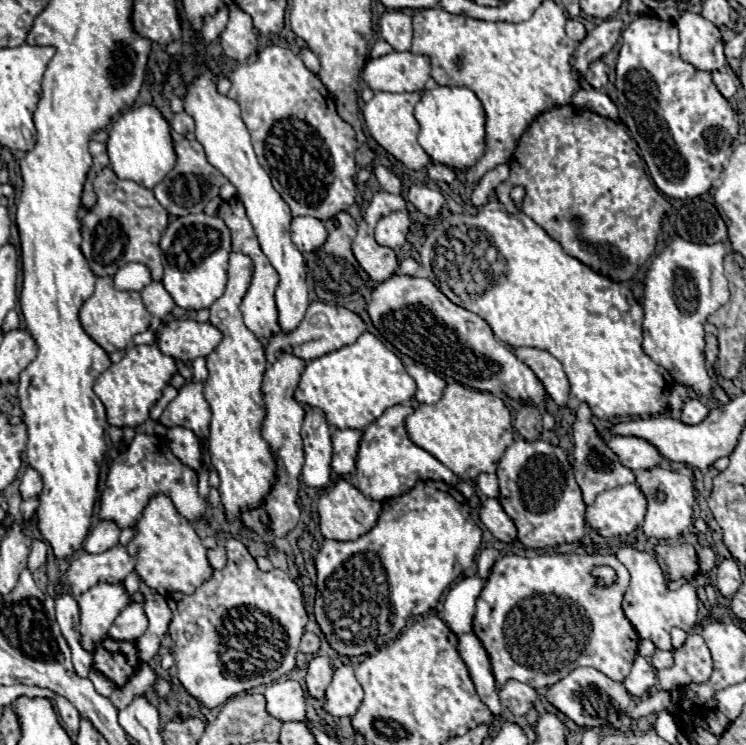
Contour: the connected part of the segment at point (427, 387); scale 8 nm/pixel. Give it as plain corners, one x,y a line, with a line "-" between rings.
412,364
406,366
406,372
416,380
416,400
424,404
434,404
440,400
442,390
444,390
444,380
438,378
432,370
428,370
422,364

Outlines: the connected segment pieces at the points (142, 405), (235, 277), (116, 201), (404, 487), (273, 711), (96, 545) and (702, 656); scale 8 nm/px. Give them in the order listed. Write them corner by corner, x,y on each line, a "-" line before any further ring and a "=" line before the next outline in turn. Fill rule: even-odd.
154,344
152,346
132,346
126,356
102,372
94,382
94,392
106,408
106,418
110,426
136,428
150,418
150,410
162,396
162,388
170,382
176,372
176,364
170,356
164,356
=
230,254
228,284
222,298
210,306
210,324
222,332
222,342
206,356
208,378
204,382
204,398
210,404
210,458
220,476
220,496
228,518
238,518
240,508
254,508
264,502
264,496
274,484
274,460
266,440
260,436
260,420
264,416
260,384
266,370
264,346
250,332
240,314
240,302
250,286
252,260
244,254
=
104,168
94,180
98,202
82,218
82,252
96,276
114,276
124,264
146,264
154,280
162,278
160,236
168,224
168,214
154,198
154,192
132,180
120,180
112,168
=
392,406
362,434
356,458
358,490
372,500
402,496
418,480
442,480
450,486
458,484
458,478
442,462
438,462
432,454
428,454
414,442
410,442
404,428
404,420
408,414
412,414
412,406
=
286,680
280,684
272,684
264,690
266,712
282,722
304,722
306,720
306,704
304,692
298,682
=
98,522
90,536
84,542
84,550
88,554
100,554
106,552
108,548
114,548
118,544
120,530
114,522
=
688,634
684,646
674,650
672,668
658,670
658,680
664,690
682,690
688,684
702,684
708,682
708,676
712,676
712,658
700,634

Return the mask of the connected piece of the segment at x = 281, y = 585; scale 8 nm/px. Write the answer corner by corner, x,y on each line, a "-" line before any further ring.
226,540
228,564
214,572
196,592
170,594
168,606
172,608
172,622
168,634
172,638
172,656
178,668
178,680
190,696
194,696
206,708
218,708
228,698
248,692
260,684
272,684
286,676
296,666
296,654
300,636
308,622
308,614
302,604
302,592
296,582
282,570
262,572
246,546
236,540

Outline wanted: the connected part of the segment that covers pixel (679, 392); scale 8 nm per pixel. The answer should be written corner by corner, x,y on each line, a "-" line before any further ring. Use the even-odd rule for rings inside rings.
674,384
674,388
672,388
672,392
670,392
670,414
680,414
680,410
682,410
682,404
686,402
686,398
688,398
690,394
688,394
688,388
686,386
682,386
682,384

